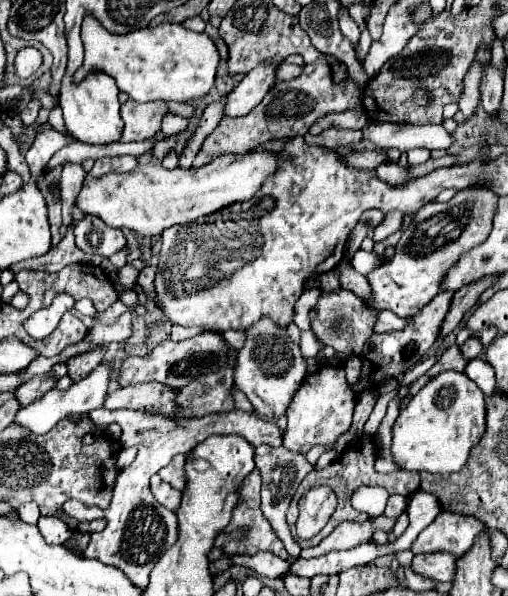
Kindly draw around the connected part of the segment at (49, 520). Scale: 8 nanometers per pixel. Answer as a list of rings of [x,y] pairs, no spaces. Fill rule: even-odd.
[[[41,516],[37,522],[37,528],[41,530],[43,538],[49,544],[63,544],[65,538],[69,536],[69,528],[65,526],[63,520],[57,520],[53,516]]]

